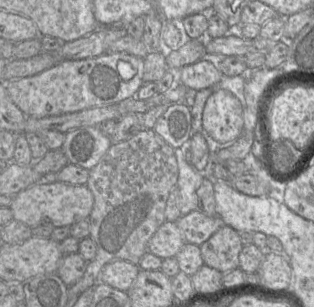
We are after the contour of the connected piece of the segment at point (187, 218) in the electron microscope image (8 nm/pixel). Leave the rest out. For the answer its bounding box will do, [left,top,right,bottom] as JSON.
[178,209,223,246]

